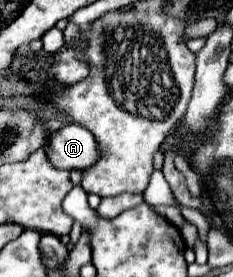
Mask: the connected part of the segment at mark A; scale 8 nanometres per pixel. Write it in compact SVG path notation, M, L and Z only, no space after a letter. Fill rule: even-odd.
M64 125L48 135L44 143L46 157L58 169L86 169L98 159L98 145L94 135L80 125Z

